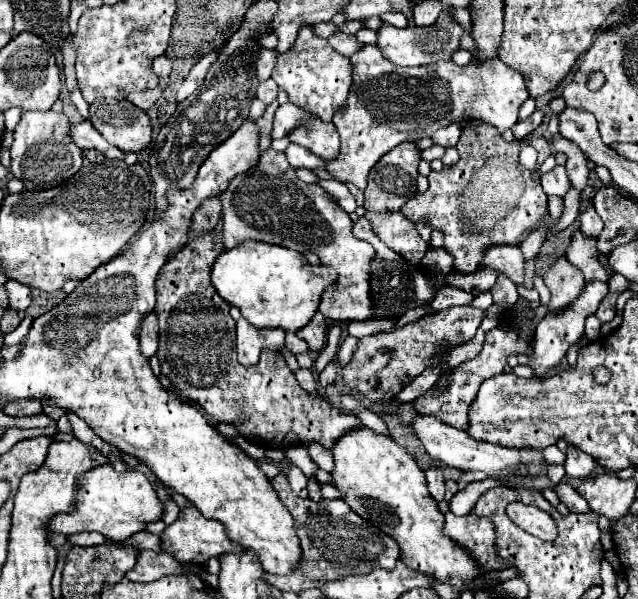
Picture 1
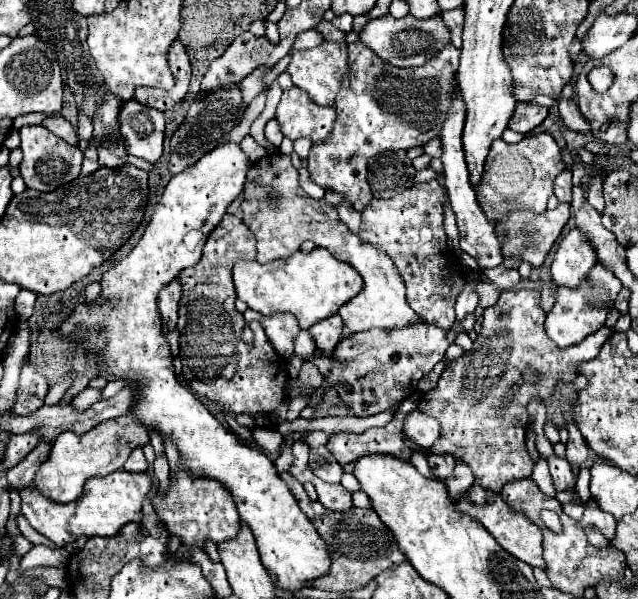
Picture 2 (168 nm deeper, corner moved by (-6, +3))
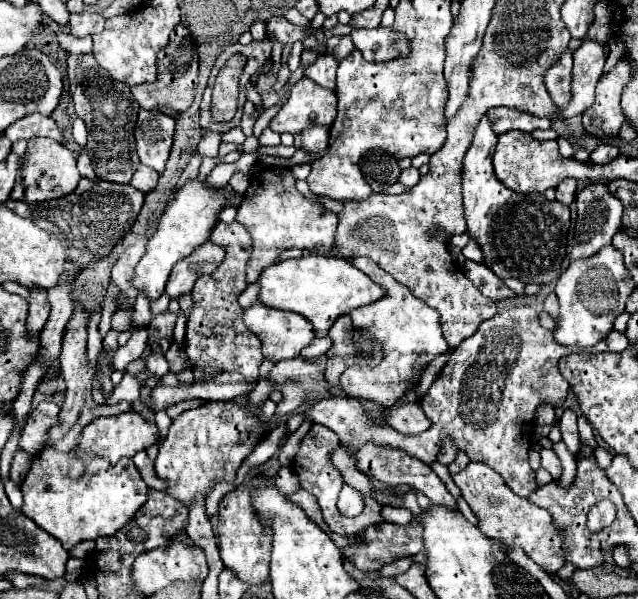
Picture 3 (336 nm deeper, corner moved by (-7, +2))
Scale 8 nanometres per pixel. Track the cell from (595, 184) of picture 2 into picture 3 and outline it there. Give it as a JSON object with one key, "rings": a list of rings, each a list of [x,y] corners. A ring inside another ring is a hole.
{"rings":[[[600,144],[592,154],[590,154],[590,164],[606,164],[606,162],[612,162],[614,158],[618,158],[620,150],[616,146],[610,146],[610,144]]]}

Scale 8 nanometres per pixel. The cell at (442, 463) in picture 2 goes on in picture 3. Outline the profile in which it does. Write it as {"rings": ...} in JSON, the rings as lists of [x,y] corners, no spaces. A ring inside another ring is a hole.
{"rings":[[[442,438],[442,450],[440,450],[440,454],[438,454],[438,462],[444,464],[444,466],[448,466],[448,464],[454,462],[456,454],[458,454],[456,444],[454,444],[450,438]]]}

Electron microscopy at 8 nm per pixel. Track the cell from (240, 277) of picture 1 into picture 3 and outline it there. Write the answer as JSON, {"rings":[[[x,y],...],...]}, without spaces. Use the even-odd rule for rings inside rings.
{"rings":[[[306,254],[296,260],[280,260],[268,266],[260,274],[256,284],[260,286],[260,304],[268,308],[302,314],[306,320],[312,322],[316,336],[326,336],[328,328],[334,324],[338,316],[348,314],[358,306],[376,302],[384,296],[384,290],[378,284],[374,284],[364,272],[354,268],[348,260],[326,258],[318,254]]]}

